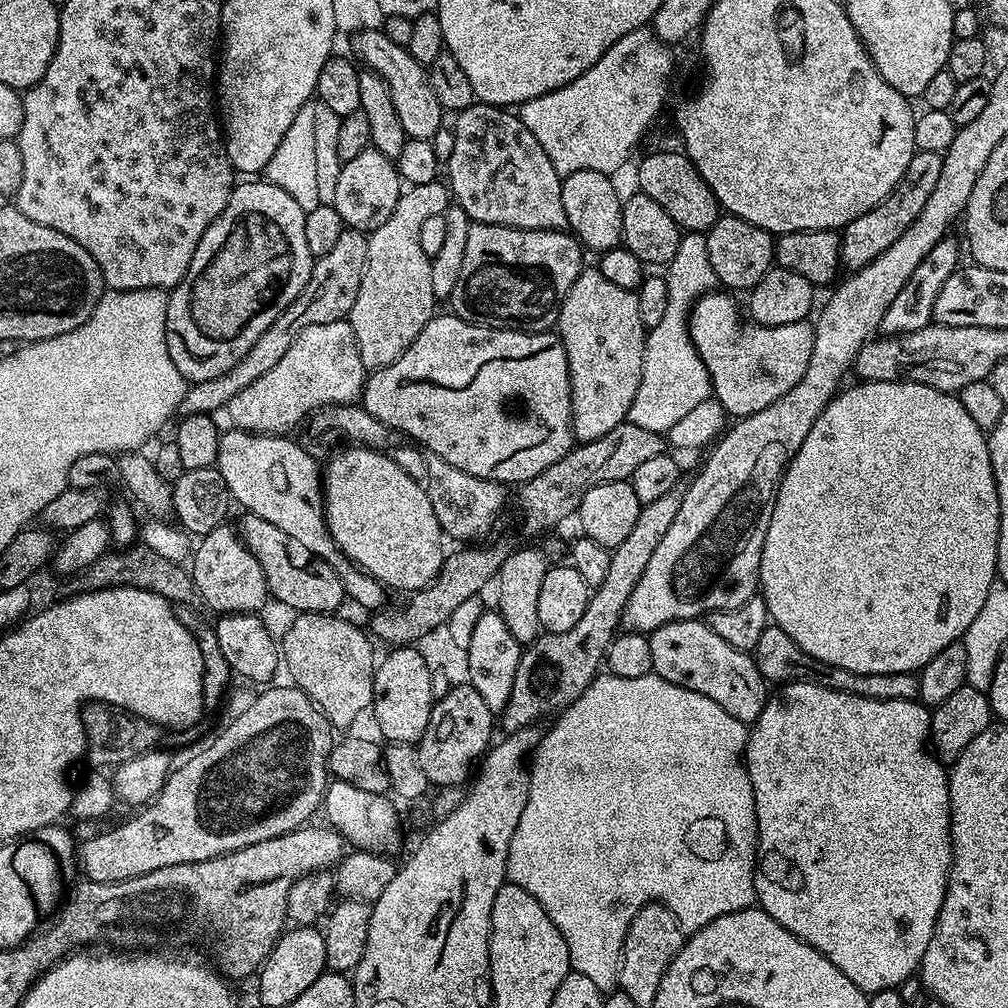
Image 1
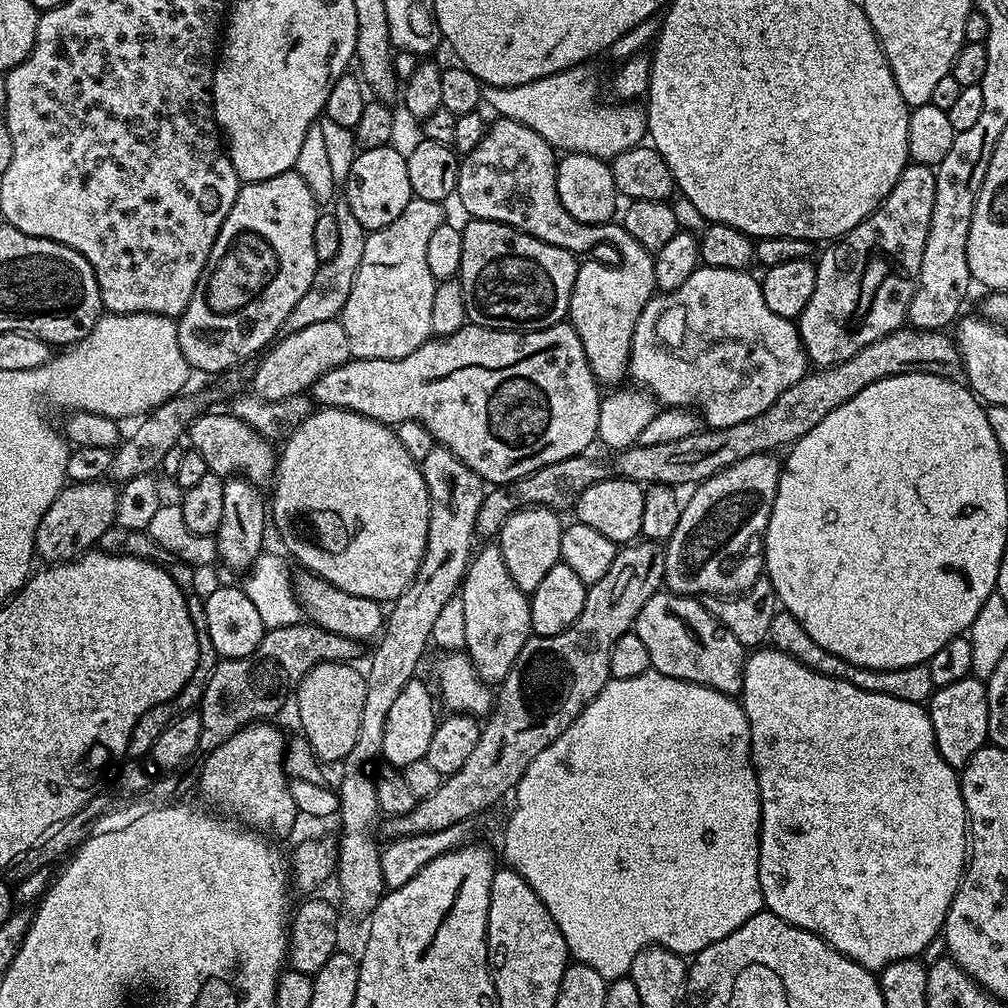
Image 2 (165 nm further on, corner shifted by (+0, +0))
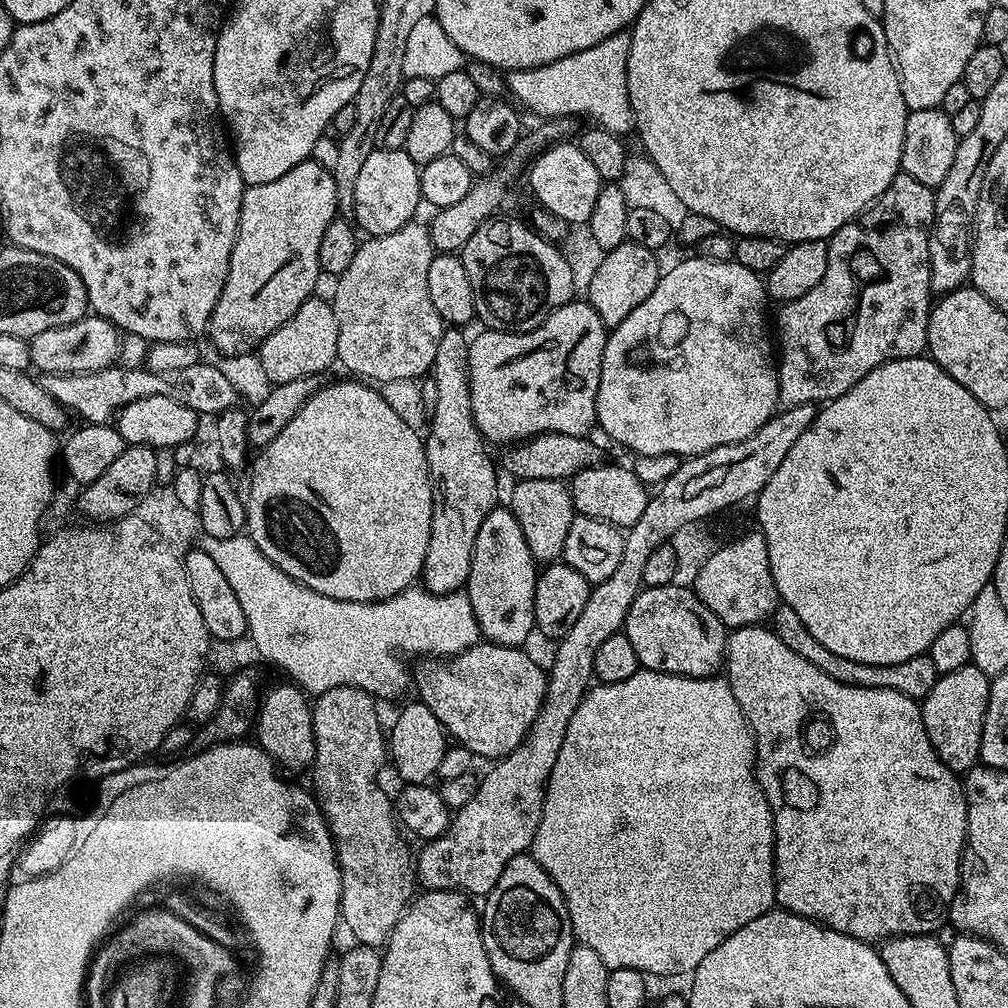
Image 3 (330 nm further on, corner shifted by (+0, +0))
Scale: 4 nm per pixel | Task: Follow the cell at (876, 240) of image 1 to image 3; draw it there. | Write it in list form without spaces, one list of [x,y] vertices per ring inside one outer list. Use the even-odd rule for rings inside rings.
[[[903,170],[890,182],[890,186],[884,191],[879,200],[863,213],[864,224],[853,222],[842,226],[830,237],[828,250],[828,261],[826,262],[826,275],[822,282],[810,290],[810,294],[802,294],[802,298],[789,300],[779,305],[780,313],[774,316],[774,328],[780,331],[778,336],[778,371],[780,374],[780,404],[784,408],[793,408],[799,404],[810,404],[813,402],[827,402],[846,394],[850,386],[854,386],[870,370],[887,360],[905,360],[911,356],[921,355],[928,346],[928,314],[934,303],[934,293],[930,286],[930,238],[932,236],[932,221],[936,218],[936,193],[933,189],[926,187],[918,178],[910,178]]]

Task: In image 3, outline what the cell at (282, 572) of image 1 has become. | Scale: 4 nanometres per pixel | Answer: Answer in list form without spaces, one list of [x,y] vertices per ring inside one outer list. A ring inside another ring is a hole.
[[[481,642],[462,650],[456,656],[447,658],[424,658],[416,668],[416,688],[420,691],[419,703],[426,705],[438,718],[438,722],[449,737],[452,736],[459,747],[472,752],[473,757],[480,756],[487,762],[495,762],[510,754],[524,741],[534,718],[538,718],[544,705],[544,695],[548,689],[545,669],[539,668],[524,653],[523,647],[511,648],[491,642]]]

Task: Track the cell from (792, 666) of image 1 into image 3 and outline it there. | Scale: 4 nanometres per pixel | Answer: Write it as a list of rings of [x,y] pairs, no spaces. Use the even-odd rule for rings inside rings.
[[[783,602],[774,610],[770,627],[774,635],[782,638],[782,642],[786,642],[786,646],[790,646],[790,650],[794,650],[794,654],[806,658],[806,662],[814,662],[814,666],[818,666],[818,670],[822,670],[822,674],[830,674],[830,678],[834,678],[846,686],[894,690],[898,694],[906,694],[917,702],[923,701],[924,697],[930,694],[930,690],[934,690],[934,682],[938,673],[934,662],[926,654],[906,658],[906,662],[887,664],[886,666],[854,662],[850,658],[842,658],[838,654],[834,654],[834,650],[826,650],[826,646],[822,646],[822,642],[818,642],[818,638],[814,638],[814,634],[810,634],[810,630],[806,630],[802,618],[798,618],[798,614],[794,614],[794,610],[790,610],[790,606]]]

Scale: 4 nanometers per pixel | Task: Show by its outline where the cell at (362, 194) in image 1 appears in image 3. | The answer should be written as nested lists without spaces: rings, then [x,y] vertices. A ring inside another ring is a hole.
[[[377,147],[366,158],[354,185],[355,223],[368,236],[394,234],[402,226],[413,223],[416,207],[421,207],[420,168],[399,148]]]

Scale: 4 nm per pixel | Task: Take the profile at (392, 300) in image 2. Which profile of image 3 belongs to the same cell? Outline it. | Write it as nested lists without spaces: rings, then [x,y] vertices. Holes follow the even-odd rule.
[[[413,222],[394,230],[394,234],[382,234],[381,236],[368,236],[360,245],[360,249],[354,254],[354,262],[350,262],[349,268],[335,281],[336,297],[331,297],[330,303],[336,311],[336,321],[338,322],[338,350],[336,359],[339,367],[344,367],[345,373],[351,374],[356,378],[363,378],[368,382],[381,380],[384,384],[392,384],[395,380],[412,380],[423,377],[431,373],[434,354],[438,354],[438,342],[442,338],[446,327],[444,319],[434,310],[434,302],[430,302],[430,289],[426,287],[426,274],[430,270],[430,262],[434,255],[434,249],[430,242],[430,234],[427,227],[422,223]]]

